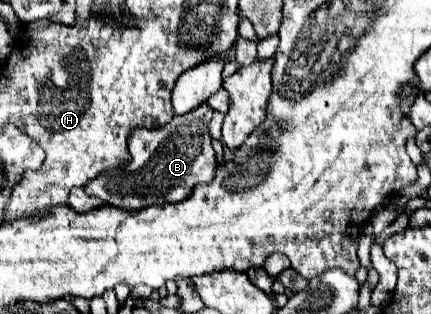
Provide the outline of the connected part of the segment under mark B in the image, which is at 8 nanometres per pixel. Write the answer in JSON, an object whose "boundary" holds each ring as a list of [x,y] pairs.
{"boundary":[[[204,102],[196,110],[190,110],[184,116],[172,118],[172,122],[168,122],[168,126],[164,126],[160,130],[132,132],[132,138],[128,138],[132,162],[128,166],[122,166],[120,170],[108,170],[108,174],[100,174],[100,178],[94,178],[92,182],[88,182],[88,186],[84,188],[86,194],[98,196],[102,200],[102,204],[118,206],[122,210],[142,210],[146,206],[180,202],[182,198],[186,198],[190,194],[192,186],[196,186],[200,182],[210,182],[216,174],[218,162],[216,162],[216,154],[214,154],[212,138],[210,138],[210,130],[208,130],[212,116],[214,116],[214,110],[208,106],[208,102]]]}

